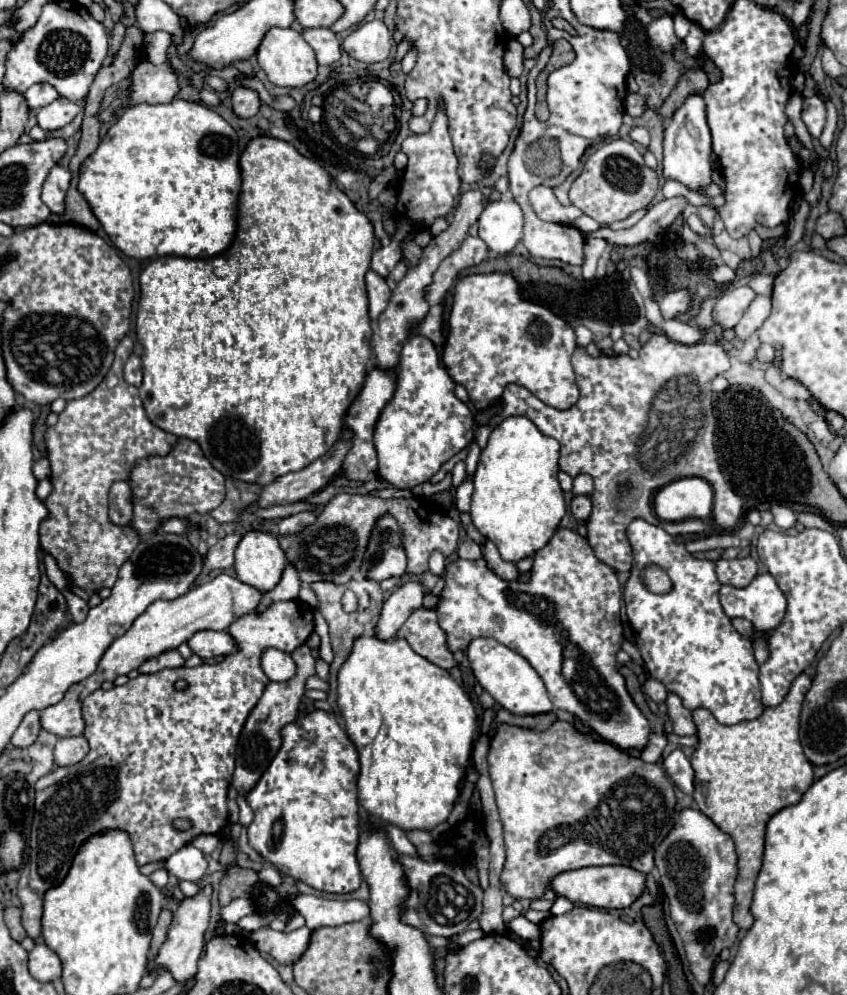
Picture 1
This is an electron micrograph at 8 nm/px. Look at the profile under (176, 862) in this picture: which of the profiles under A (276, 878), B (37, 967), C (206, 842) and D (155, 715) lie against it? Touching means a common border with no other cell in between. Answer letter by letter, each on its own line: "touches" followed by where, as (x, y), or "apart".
A: apart
B: apart
C: touches (196, 847)
D: touches (176, 850)

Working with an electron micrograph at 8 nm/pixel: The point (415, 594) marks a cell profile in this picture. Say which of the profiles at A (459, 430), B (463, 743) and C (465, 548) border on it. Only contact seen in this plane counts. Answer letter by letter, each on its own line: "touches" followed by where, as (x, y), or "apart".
A: apart
B: touches (383, 638)
C: apart

